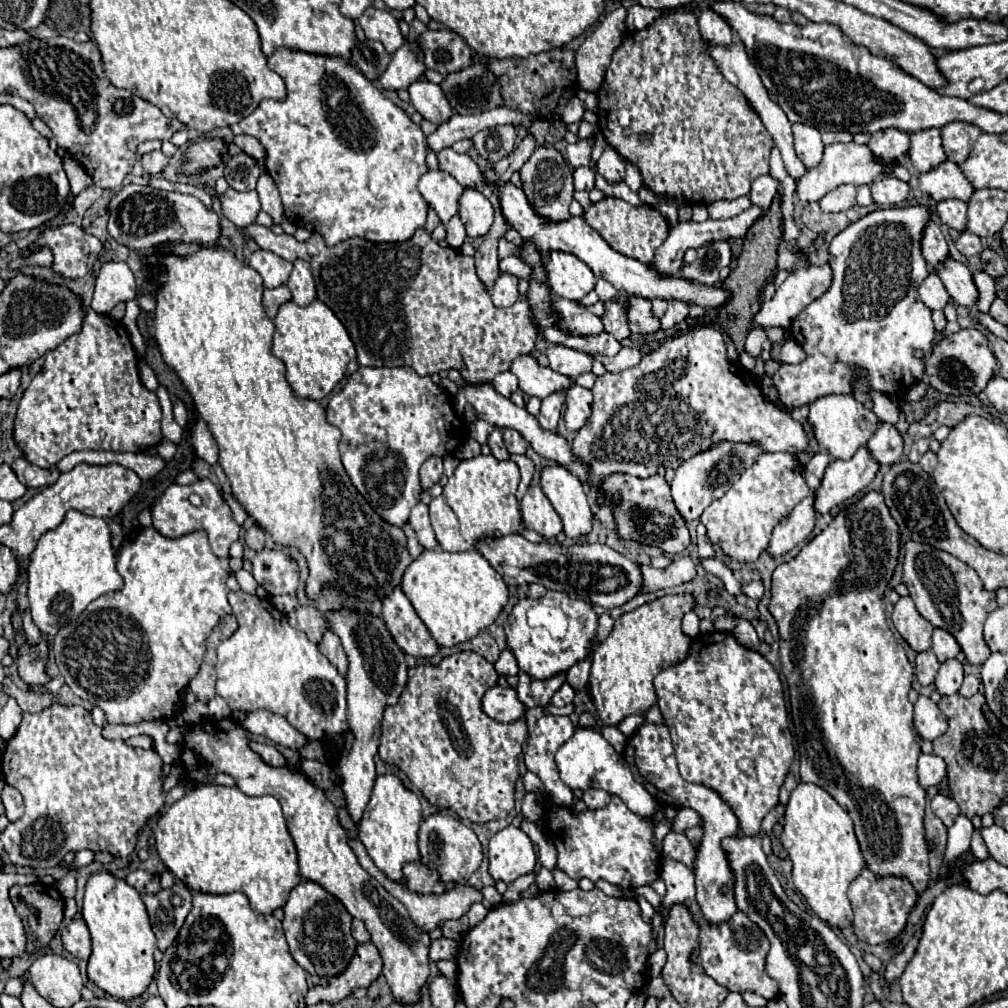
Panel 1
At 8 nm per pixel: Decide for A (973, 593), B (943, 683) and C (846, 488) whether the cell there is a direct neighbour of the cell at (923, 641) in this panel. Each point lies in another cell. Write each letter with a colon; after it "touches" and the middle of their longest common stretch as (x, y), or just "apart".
A: touches (919, 612)
B: apart
C: apart

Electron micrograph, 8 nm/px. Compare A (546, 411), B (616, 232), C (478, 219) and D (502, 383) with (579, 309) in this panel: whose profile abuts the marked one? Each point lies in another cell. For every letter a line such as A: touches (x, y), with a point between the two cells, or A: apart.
A: apart
B: apart
C: apart
D: apart

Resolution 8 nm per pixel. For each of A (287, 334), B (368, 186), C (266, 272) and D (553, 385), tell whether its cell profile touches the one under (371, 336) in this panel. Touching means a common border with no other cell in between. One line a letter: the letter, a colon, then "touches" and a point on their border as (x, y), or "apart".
A: touches (341, 323)
B: touches (365, 238)
C: touches (274, 253)
D: touches (515, 359)

